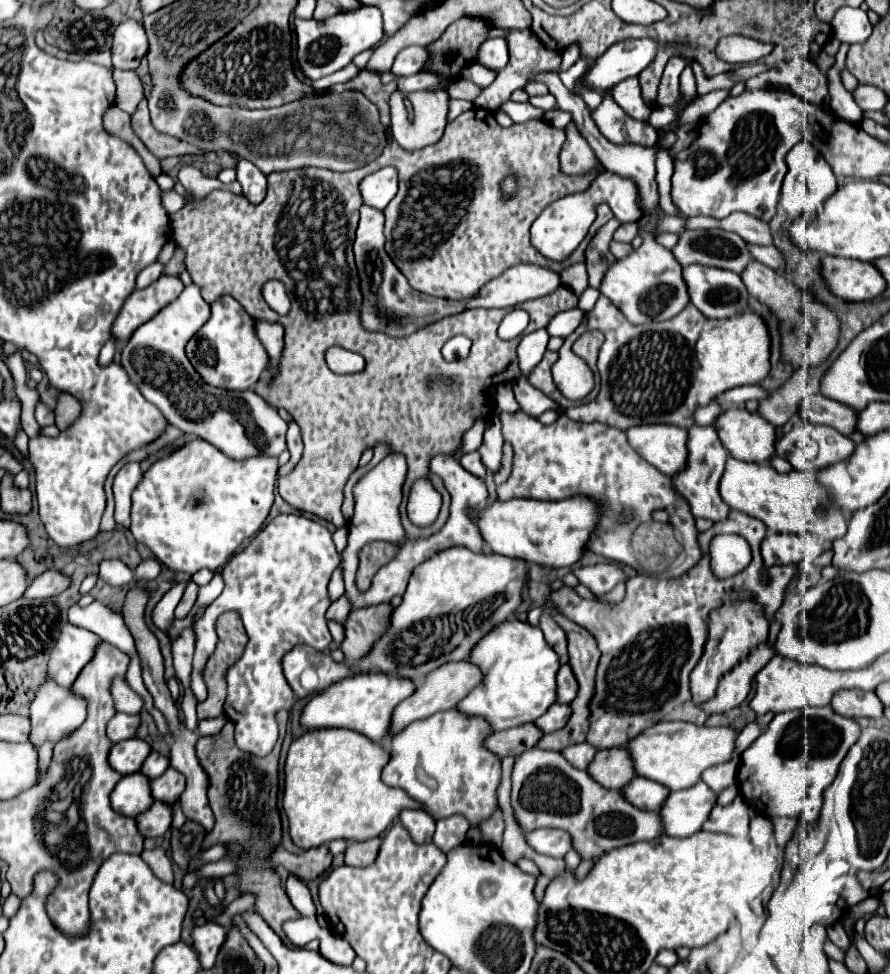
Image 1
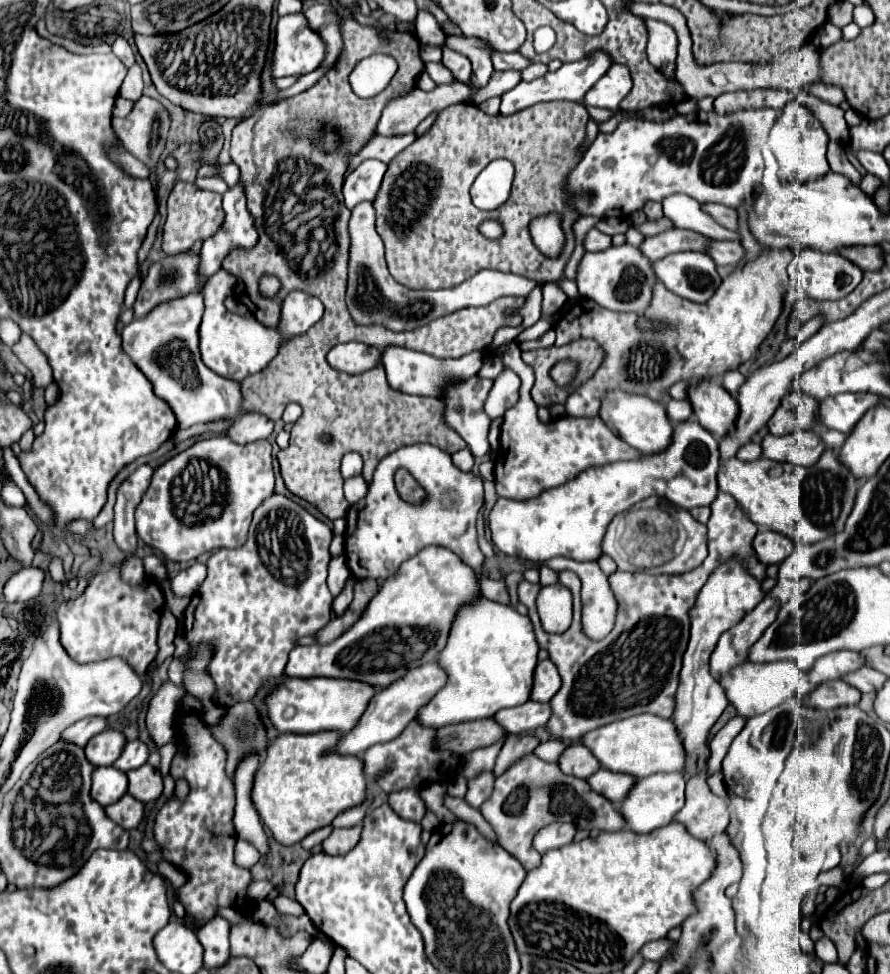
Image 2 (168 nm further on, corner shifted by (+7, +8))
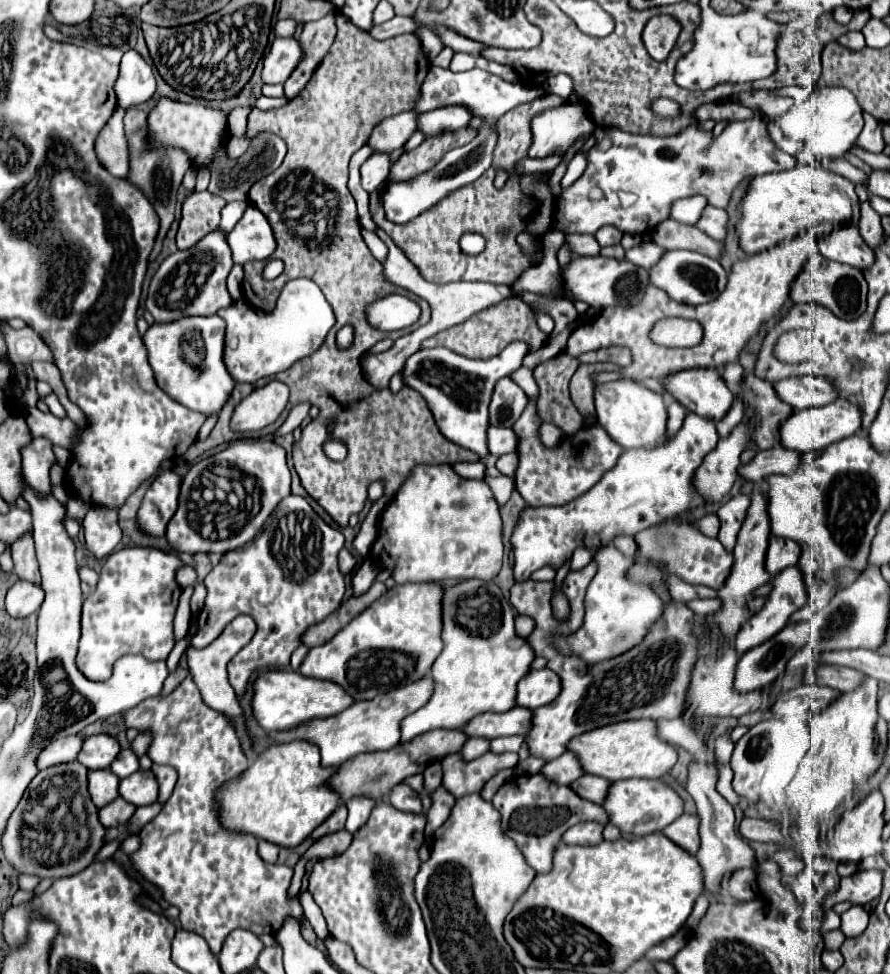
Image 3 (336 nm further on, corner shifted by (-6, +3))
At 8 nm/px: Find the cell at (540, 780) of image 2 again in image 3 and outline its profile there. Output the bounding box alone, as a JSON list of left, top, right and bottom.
[491,775,609,873]

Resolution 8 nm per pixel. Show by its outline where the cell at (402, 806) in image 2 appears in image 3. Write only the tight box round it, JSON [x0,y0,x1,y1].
[389,783,423,813]

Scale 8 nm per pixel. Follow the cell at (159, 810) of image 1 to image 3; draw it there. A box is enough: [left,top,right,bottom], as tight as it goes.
[99,799,135,827]

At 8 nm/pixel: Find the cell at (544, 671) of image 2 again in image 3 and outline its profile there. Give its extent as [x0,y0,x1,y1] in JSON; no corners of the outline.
[515,669,559,709]

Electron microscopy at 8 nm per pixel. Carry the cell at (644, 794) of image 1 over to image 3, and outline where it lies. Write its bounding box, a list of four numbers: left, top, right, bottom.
[569,775,611,803]

